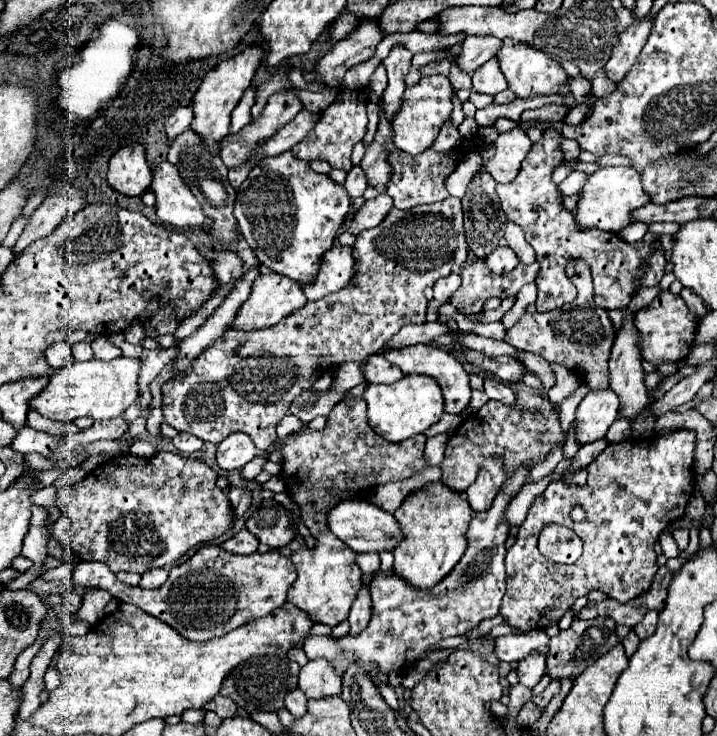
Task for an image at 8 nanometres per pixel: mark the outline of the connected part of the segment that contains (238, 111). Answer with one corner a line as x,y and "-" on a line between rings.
250,86
248,92
242,96
240,104
232,112
232,124
230,124
230,134
238,134
240,128
244,128
250,122
250,108
256,100
256,88

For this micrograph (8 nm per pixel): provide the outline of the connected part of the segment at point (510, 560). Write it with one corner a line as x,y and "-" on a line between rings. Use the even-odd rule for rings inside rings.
678,430
668,436
654,436
646,440
630,438
618,444
608,444
608,448
588,466
588,482
582,488
566,490
566,484
556,480
550,482
548,488
536,496
534,504
528,510
524,524
516,534
514,546
506,552
506,596
502,600
502,616
508,618
508,624
520,628
522,632
534,628
546,628
552,622
558,622
564,612
574,604
576,598
586,596
592,590
601,590
618,602
632,600
650,588
650,582
658,570
654,542
660,532
682,518
688,508
688,500
692,494
692,456
694,456
694,432
-
574,504
582,504
586,508
586,522
572,522
568,512
-
556,522
560,526
574,528
584,542
584,552
574,564
556,564
546,560
538,548
538,532
544,524

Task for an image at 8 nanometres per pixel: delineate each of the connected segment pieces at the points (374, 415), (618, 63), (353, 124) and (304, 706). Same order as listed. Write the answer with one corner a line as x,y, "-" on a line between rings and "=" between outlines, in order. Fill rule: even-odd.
406,374
394,384
368,384
364,390
368,404
368,422
376,434
390,442
402,442
428,430
444,414
444,396
436,380
426,374
=
642,18
642,20
636,20
630,30
622,32
620,36
620,44
614,48
610,60
606,62
606,74
612,82
620,84
624,80
624,76
628,74
628,70
634,66
640,50
642,50
642,44
646,42
646,36
650,34
650,28
652,28
652,22
=
358,90
358,92
340,92
336,96
336,100
320,114
318,124
314,126
314,130
310,132
310,136
306,136
306,140
302,140
300,144
296,144
292,150
296,152
296,156
300,156
302,160
314,160
314,158
322,158
326,162
332,164
332,168
342,168
342,170
350,170
352,162
350,162
350,154
352,148
358,140
364,138
366,134
366,92
=
294,690
290,696
286,696
286,708
294,718
302,718
308,712
308,700
302,696
302,690

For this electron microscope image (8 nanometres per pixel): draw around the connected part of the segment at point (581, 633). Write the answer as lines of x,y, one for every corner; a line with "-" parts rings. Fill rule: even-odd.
594,618
594,620
574,620
568,630
562,630
560,634
550,638
550,650
546,656
546,674
552,680
564,680
564,678
576,678
582,674
588,666
596,662
598,656
608,652
614,644
618,644
618,636
614,632
616,624
614,620
606,618

